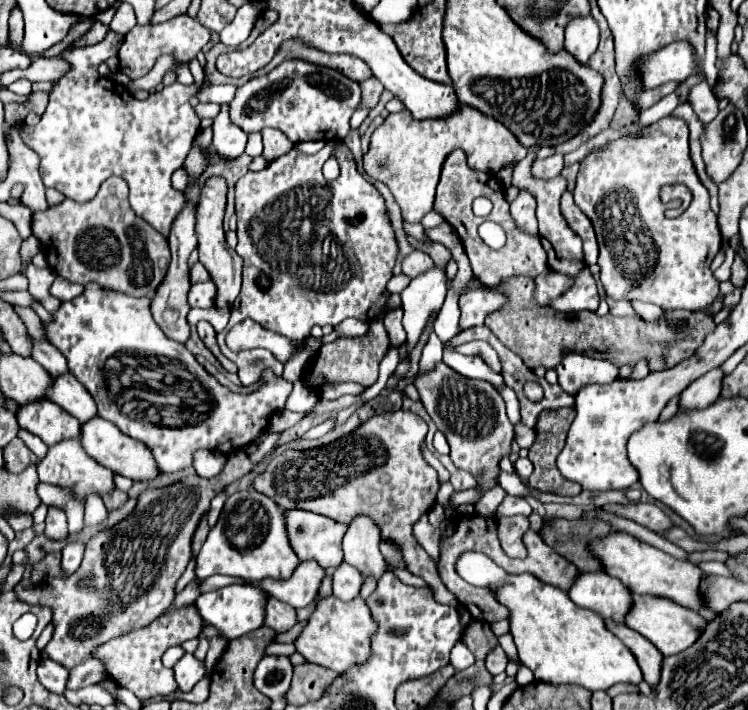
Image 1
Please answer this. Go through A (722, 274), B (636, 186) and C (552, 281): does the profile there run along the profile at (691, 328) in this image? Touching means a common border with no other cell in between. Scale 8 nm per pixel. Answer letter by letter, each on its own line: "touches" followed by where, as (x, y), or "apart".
A: apart
B: touches (685, 309)
C: touches (534, 295)

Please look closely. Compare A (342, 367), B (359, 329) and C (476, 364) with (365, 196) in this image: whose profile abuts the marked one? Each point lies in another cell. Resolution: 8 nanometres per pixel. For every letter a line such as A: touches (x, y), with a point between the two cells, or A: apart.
A: touches (311, 364)
B: touches (353, 317)
C: apart

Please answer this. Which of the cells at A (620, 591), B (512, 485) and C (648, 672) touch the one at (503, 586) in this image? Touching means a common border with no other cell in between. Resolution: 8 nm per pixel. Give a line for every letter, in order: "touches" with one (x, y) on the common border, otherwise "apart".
A: touches (584, 607)
B: apart
C: touches (626, 646)

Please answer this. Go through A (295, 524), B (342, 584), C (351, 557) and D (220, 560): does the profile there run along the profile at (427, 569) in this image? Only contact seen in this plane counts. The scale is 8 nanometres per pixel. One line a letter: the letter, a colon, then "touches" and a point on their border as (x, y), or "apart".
A: touches (317, 513)
B: apart
C: touches (371, 519)
D: touches (267, 497)

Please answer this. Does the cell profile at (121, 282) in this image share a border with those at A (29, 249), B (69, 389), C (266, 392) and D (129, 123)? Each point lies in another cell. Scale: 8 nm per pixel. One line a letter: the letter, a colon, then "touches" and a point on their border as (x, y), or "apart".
A: touches (39, 241)
B: apart
C: touches (116, 290)
D: touches (128, 202)

